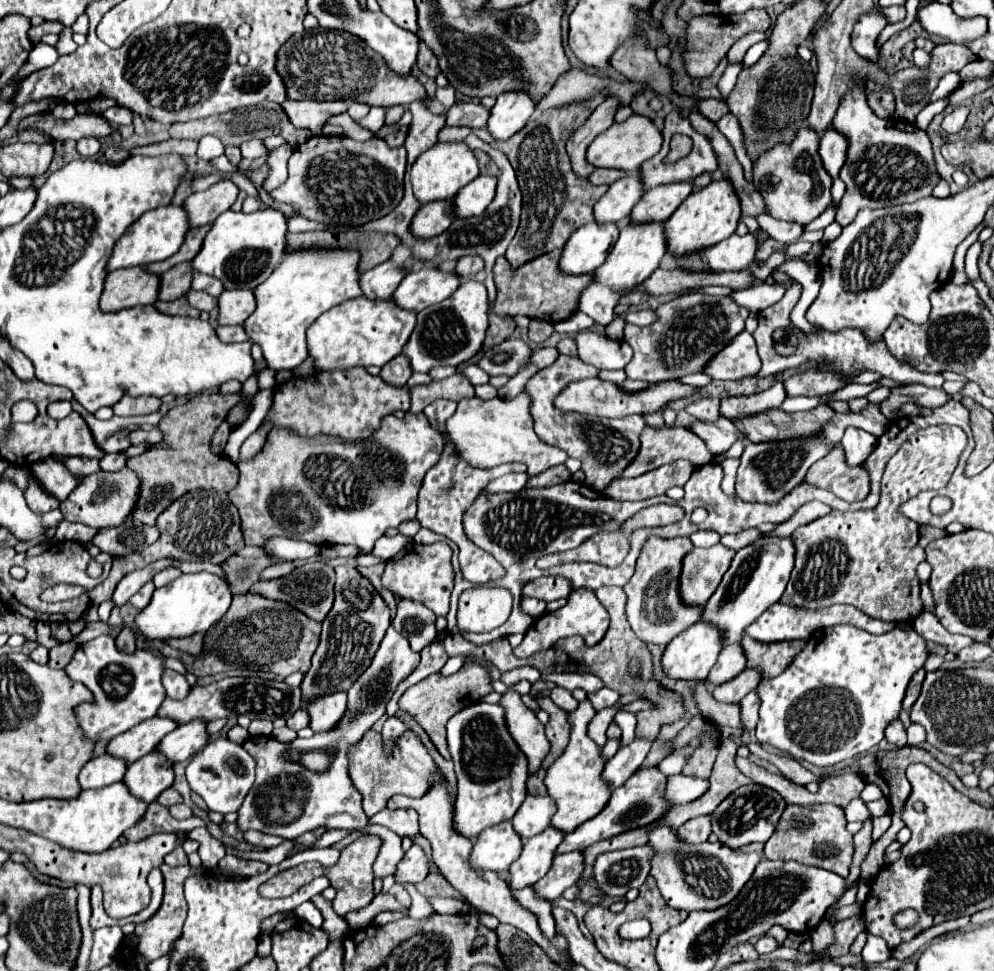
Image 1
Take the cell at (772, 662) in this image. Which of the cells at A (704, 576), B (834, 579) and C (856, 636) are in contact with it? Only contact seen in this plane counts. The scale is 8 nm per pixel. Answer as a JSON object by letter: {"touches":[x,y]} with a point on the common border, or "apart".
{"A":"apart","B":"apart","C":{"touches":[788,664]}}

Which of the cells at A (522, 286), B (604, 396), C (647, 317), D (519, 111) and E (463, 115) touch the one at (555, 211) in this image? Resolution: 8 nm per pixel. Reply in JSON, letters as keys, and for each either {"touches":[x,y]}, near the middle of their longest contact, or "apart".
{"A":{"touches":[529,259]},"B":"apart","C":"apart","D":{"touches":[511,135]},"E":{"touches":[465,126]}}

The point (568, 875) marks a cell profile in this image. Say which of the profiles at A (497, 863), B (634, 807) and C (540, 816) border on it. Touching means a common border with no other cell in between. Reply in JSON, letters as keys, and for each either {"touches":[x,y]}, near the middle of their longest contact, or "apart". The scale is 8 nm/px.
{"A":"apart","B":{"touches":[568,852]},"C":"apart"}

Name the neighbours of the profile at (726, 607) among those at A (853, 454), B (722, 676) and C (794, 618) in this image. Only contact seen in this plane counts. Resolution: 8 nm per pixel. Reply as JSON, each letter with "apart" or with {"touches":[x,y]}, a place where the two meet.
{"A":"apart","B":{"touches":[730,644]},"C":{"touches":[760,615]}}

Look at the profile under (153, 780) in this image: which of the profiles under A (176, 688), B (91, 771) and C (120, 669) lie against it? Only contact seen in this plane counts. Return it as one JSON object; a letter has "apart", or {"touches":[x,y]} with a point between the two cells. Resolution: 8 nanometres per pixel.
{"A":"apart","B":{"touches":[124,772]},"C":"apart"}

